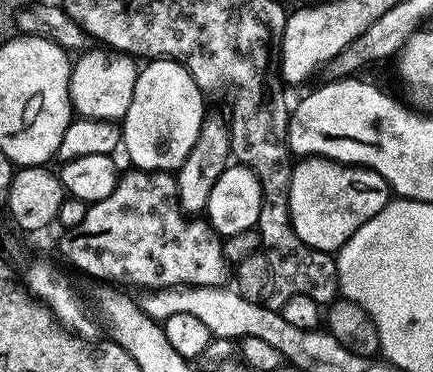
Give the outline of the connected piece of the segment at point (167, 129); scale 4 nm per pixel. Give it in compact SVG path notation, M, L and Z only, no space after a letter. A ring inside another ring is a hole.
M152 59L148 65L139 70L136 74L134 83L134 99L130 99L130 107L122 119L122 149L128 152L128 157L132 160L131 164L138 169L149 171L175 171L190 155L194 143L198 139L198 131L202 127L206 116L204 109L205 90L194 83L194 79L176 61L167 59Z

